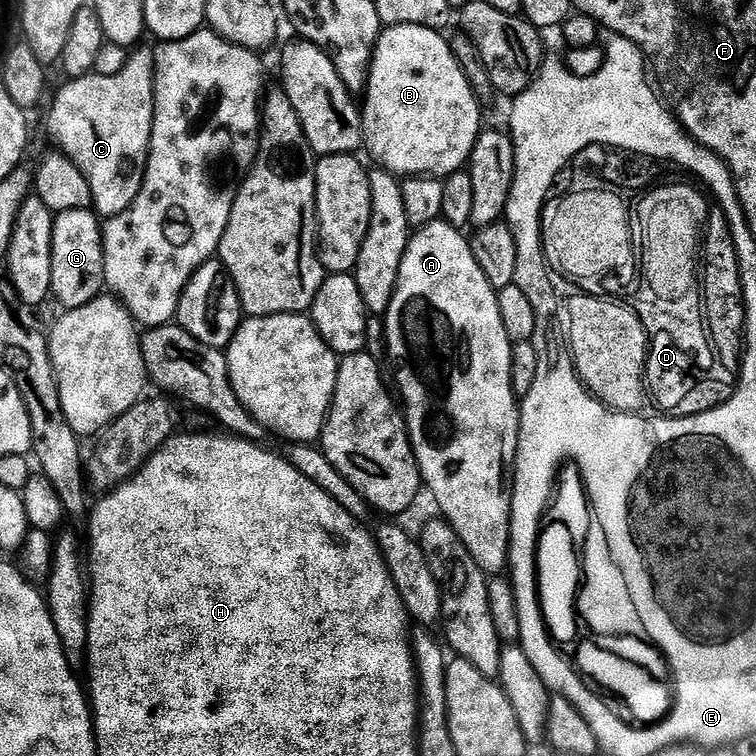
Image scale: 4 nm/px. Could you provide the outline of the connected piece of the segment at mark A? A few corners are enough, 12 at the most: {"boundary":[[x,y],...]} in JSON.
{"boundary":[[411,233],[386,344],[420,356],[408,439],[485,574],[510,560],[518,420],[469,237]]}

